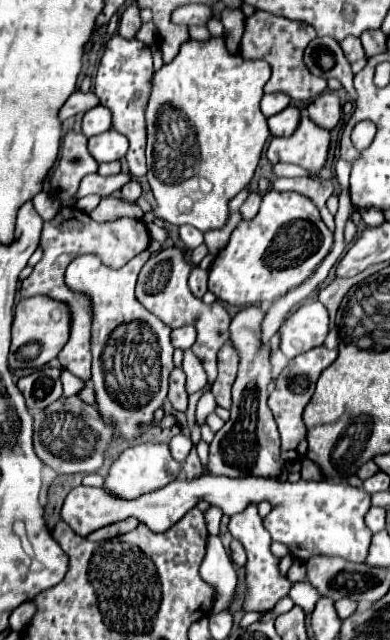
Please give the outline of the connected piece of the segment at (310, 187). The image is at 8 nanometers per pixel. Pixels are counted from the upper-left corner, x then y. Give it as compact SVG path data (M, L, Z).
M283 177L283 179L275 179L271 187L275 191L297 191L307 199L311 199L317 209L321 209L327 203L327 199L333 195L333 183L329 179L313 181L309 177L293 177L293 179Z

